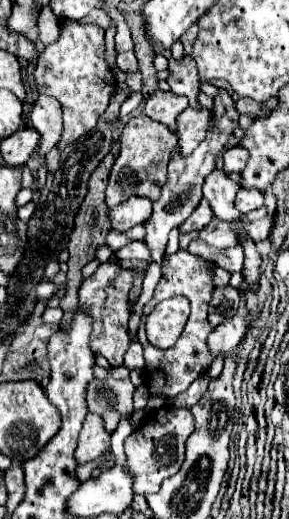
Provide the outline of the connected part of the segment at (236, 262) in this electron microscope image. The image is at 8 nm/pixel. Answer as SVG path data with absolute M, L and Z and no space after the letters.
M194 239L188 247L188 251L192 255L198 255L198 257L204 257L204 259L210 259L214 263L218 263L222 269L234 273L234 271L240 271L242 269L242 263L244 263L244 253L242 253L242 247L236 245L230 247L230 249L218 249L218 247L212 247L212 245L206 245L204 241L200 239Z

